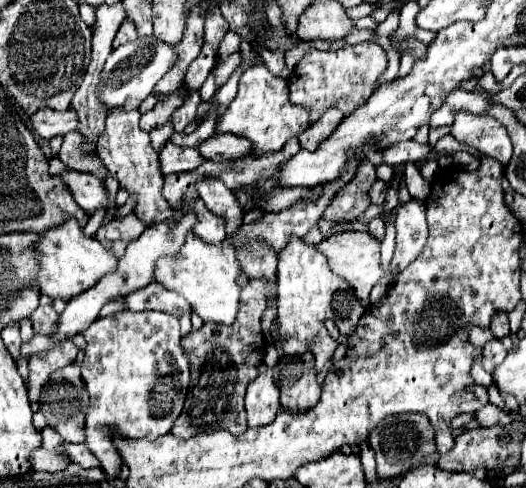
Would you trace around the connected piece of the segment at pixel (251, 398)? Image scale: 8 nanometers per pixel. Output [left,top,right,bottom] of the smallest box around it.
[245,371,281,427]

